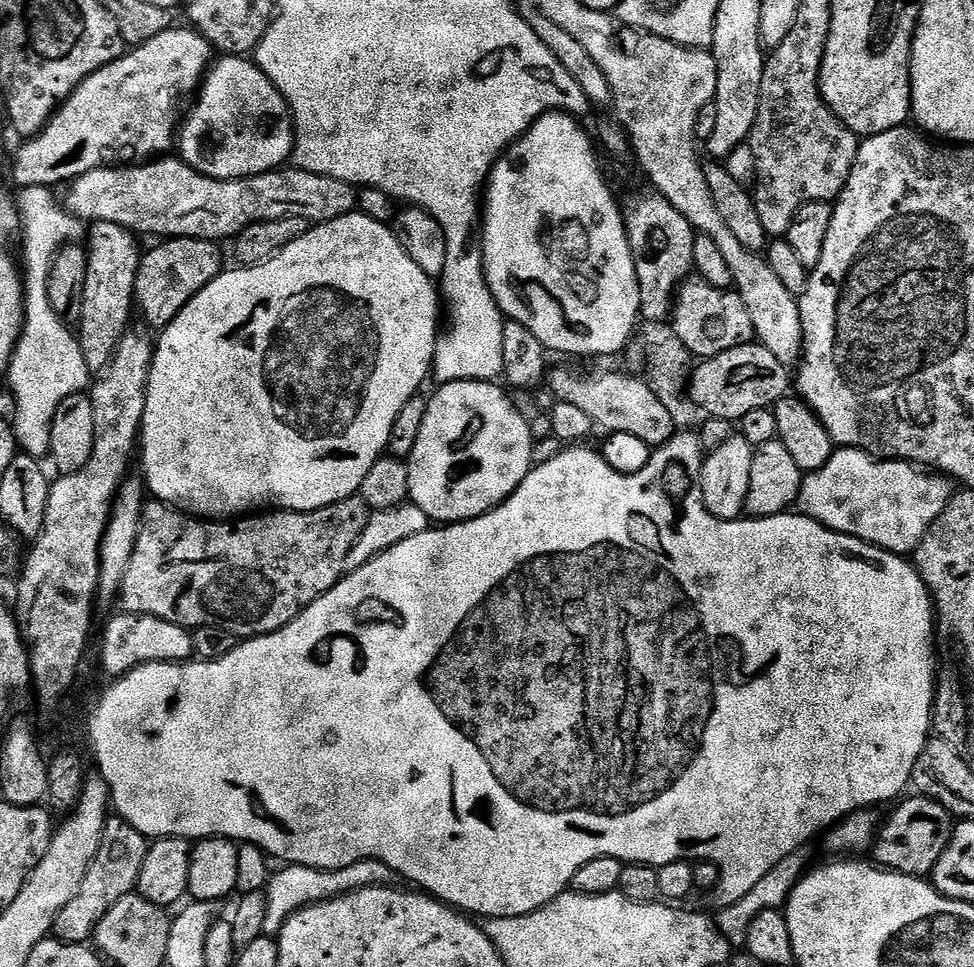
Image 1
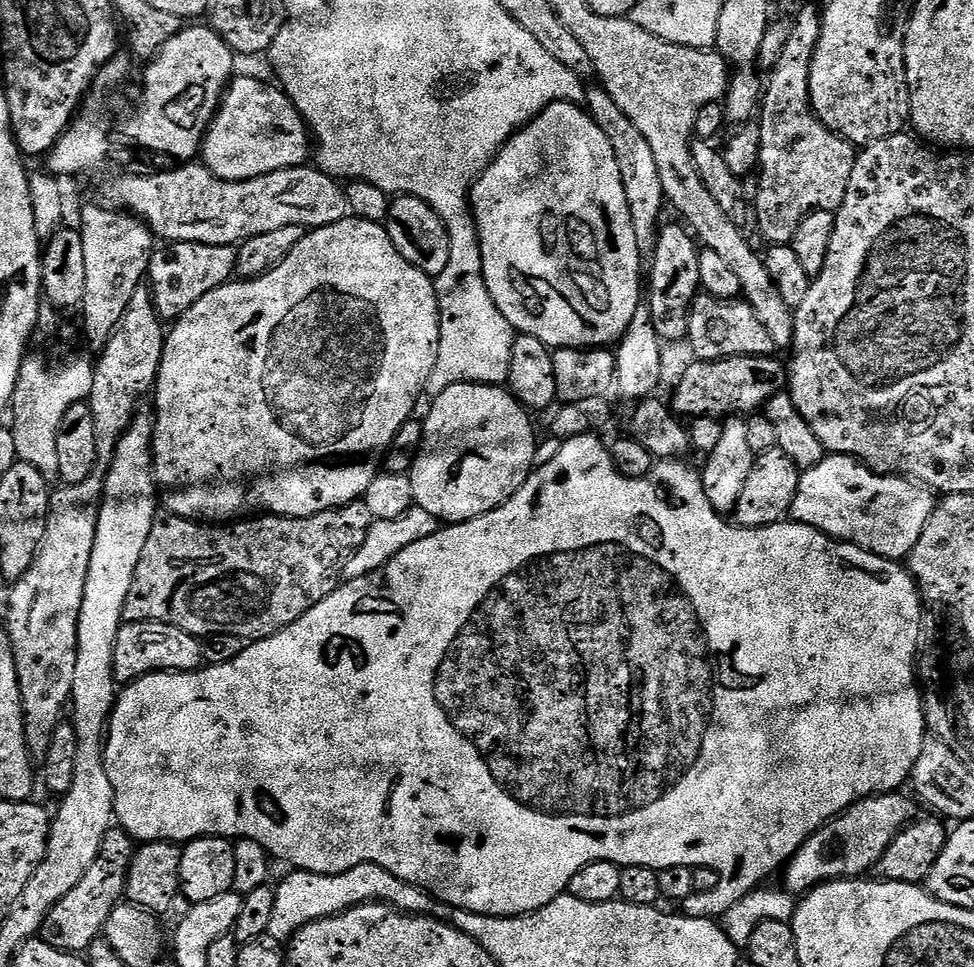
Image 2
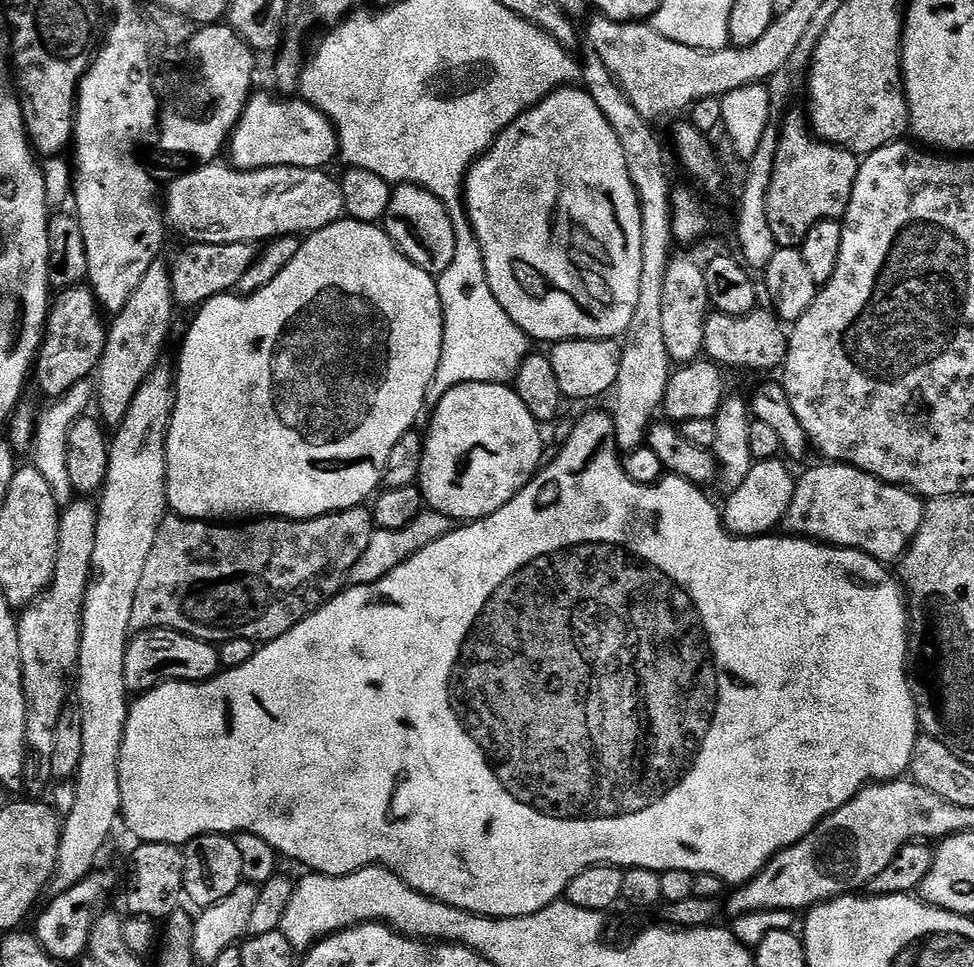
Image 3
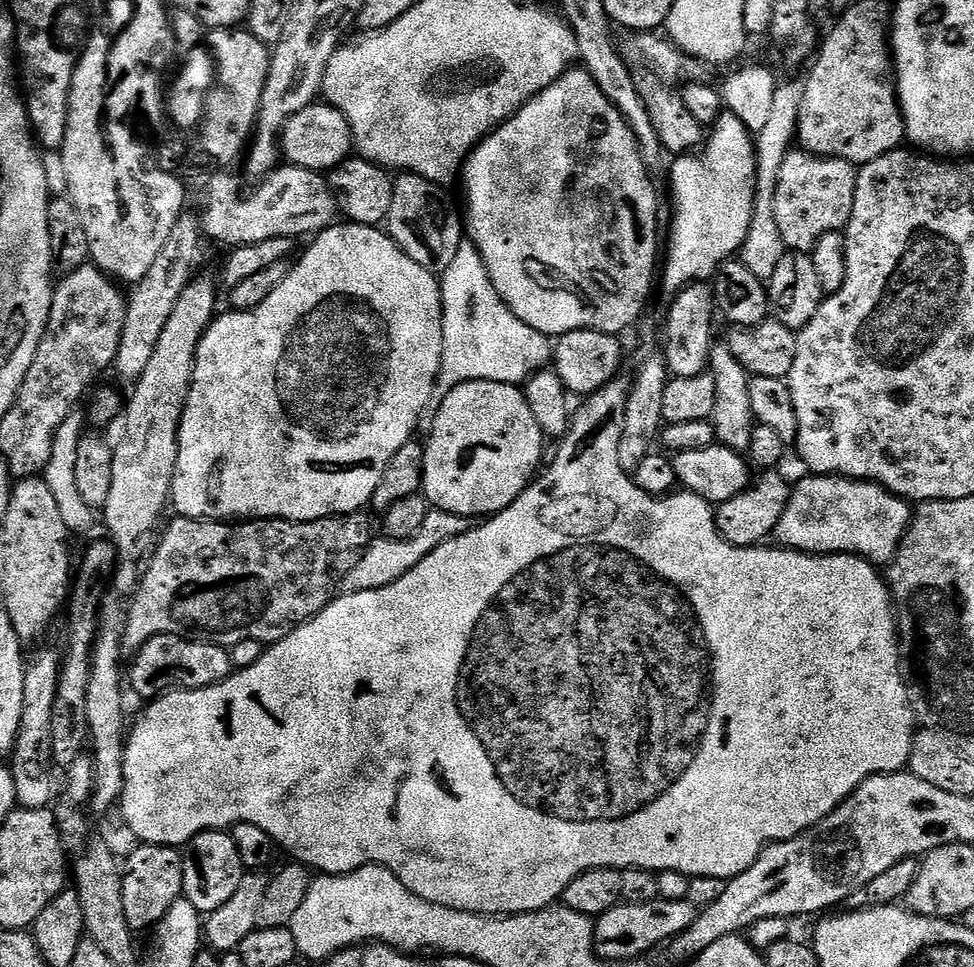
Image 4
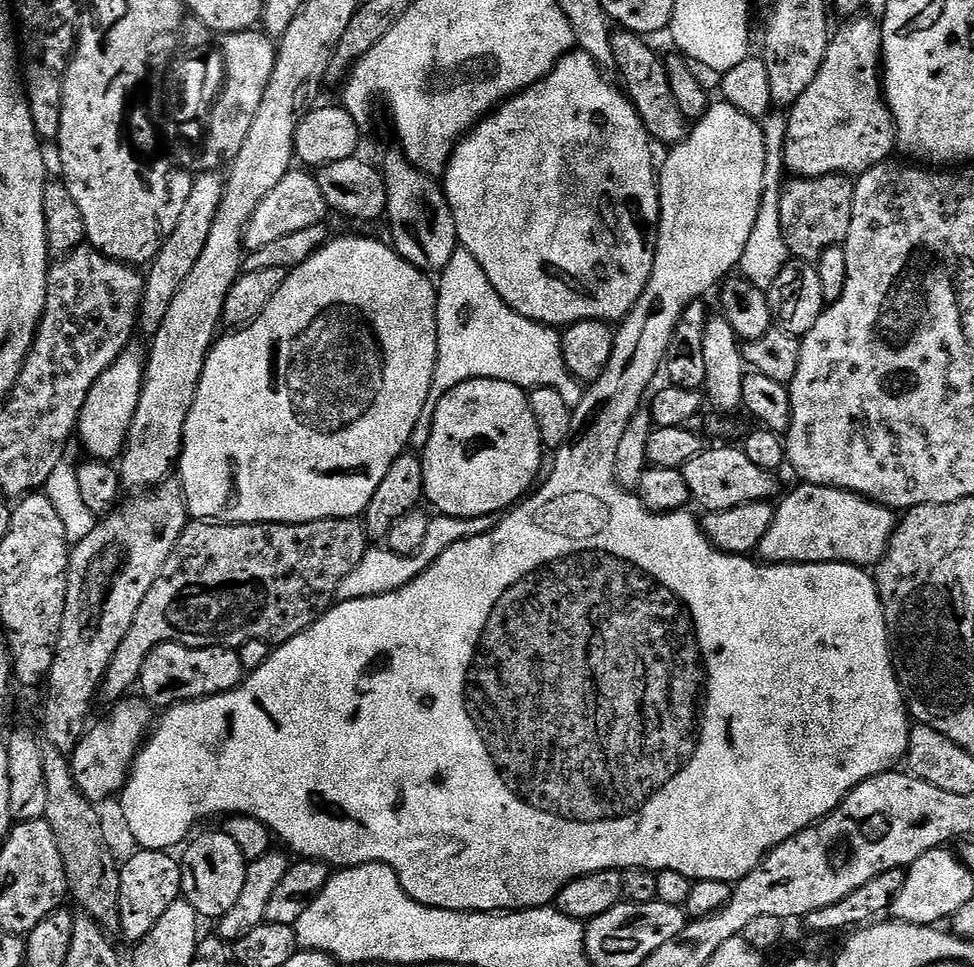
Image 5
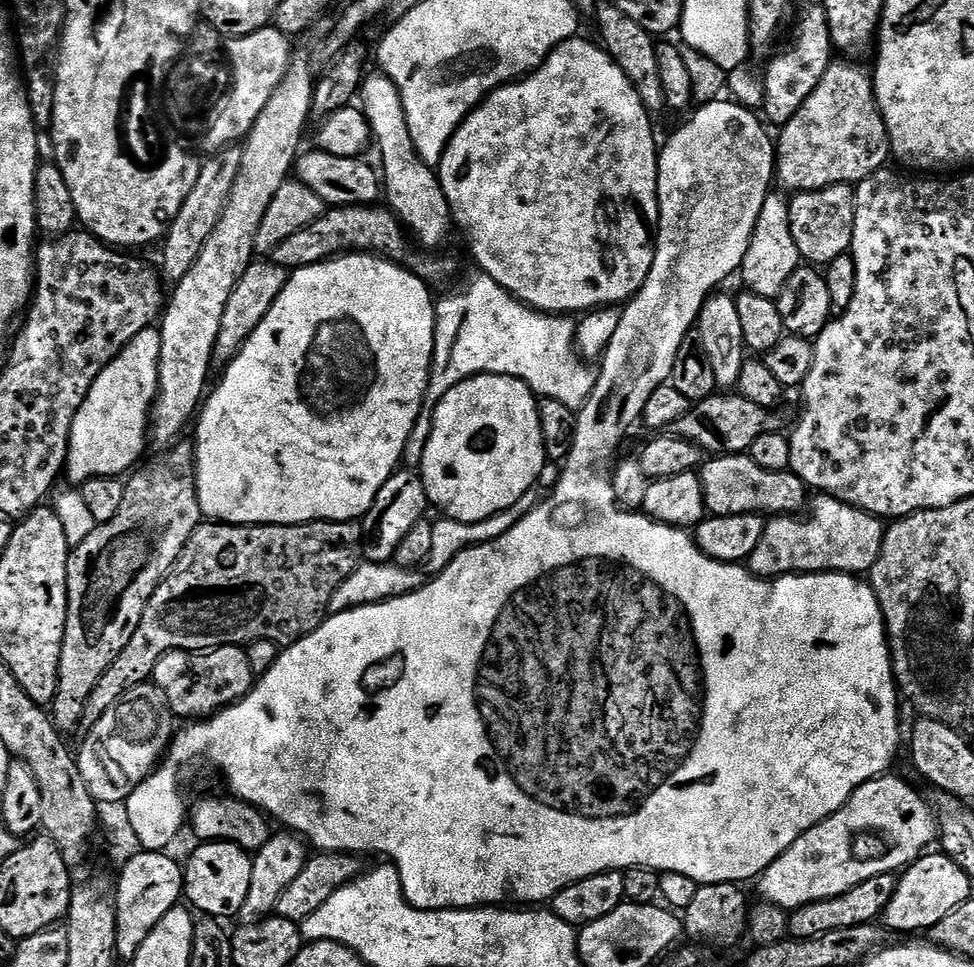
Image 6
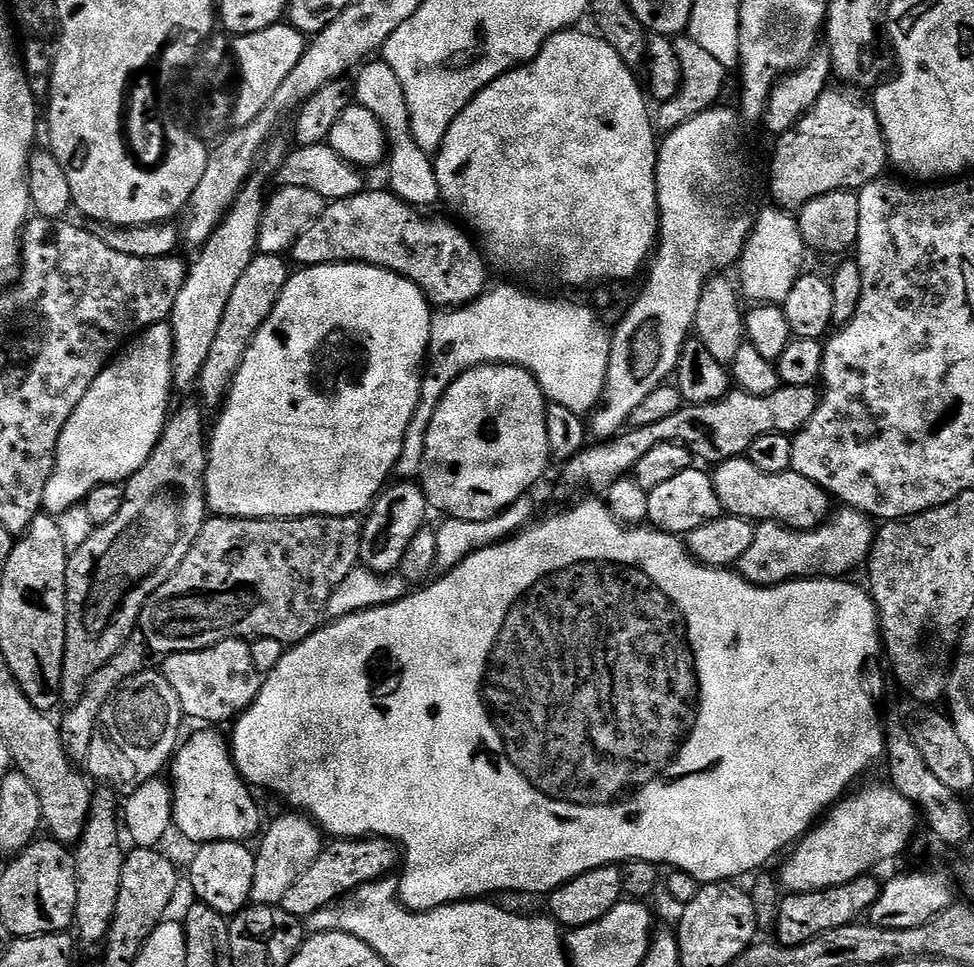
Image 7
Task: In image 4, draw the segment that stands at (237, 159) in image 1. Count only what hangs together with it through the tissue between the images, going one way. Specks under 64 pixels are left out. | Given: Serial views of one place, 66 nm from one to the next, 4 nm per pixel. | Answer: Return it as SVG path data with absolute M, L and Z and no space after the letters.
M314 102L302 110L293 112L284 121L282 135L278 141L282 156L289 165L308 168L312 172L328 174L353 155L350 122L337 108L327 102Z

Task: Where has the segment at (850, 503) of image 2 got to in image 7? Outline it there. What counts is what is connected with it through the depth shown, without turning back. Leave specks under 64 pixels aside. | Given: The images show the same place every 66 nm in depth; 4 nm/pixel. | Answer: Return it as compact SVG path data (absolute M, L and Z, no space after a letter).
M841 507L840 513L811 532L796 532L792 528L785 528L783 524L769 524L760 522L755 525L754 542L750 542L750 550L742 554L738 565L739 575L760 588L773 588L776 584L788 584L792 580L811 580L813 578L844 578L856 567L863 565L872 551L874 539L874 524L863 512L855 508Z

